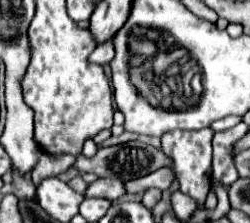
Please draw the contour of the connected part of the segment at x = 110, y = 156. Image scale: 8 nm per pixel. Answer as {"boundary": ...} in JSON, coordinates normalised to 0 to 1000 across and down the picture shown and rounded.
{"boundary":[[[560,628],[400,664],[376,709],[344,709],[328,691],[304,709],[304,753],[320,771],[376,771],[400,798],[456,789],[496,816],[584,789],[680,735],[688,735],[680,700],[664,700],[640,664],[616,664]]]}

